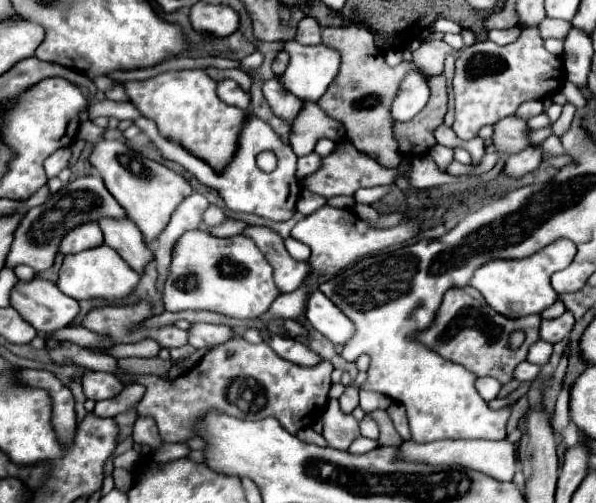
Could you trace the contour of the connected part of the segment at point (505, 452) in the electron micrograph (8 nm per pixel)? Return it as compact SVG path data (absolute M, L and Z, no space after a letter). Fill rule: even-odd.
M466 439L466 441L432 441L432 443L416 443L404 441L400 445L400 457L406 461L426 461L432 465L448 465L458 463L470 469L476 469L496 481L512 481L514 473L518 471L516 451L514 445L506 439L502 441L486 441L486 439Z

